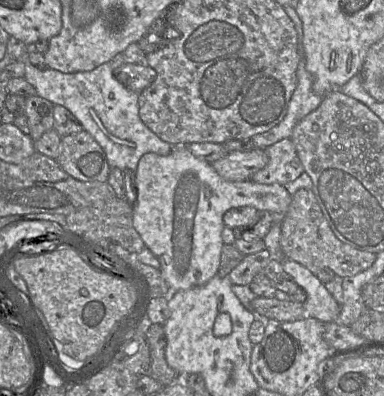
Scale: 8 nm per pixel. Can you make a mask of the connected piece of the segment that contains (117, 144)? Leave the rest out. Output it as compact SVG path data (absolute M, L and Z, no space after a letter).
M27 55L17 60L24 63L24 79L35 88L37 96L63 106L72 113L102 147L110 168L136 171L145 153L170 154L172 145L161 140L140 119L139 94L128 90L114 78L110 63L103 63L92 71L62 73L50 68L37 69L29 62Z

